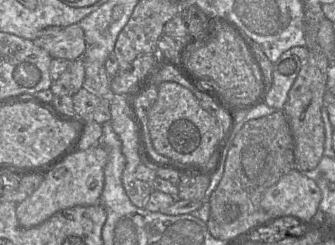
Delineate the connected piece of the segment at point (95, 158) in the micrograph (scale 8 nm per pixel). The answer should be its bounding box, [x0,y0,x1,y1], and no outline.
[16,145,107,228]

